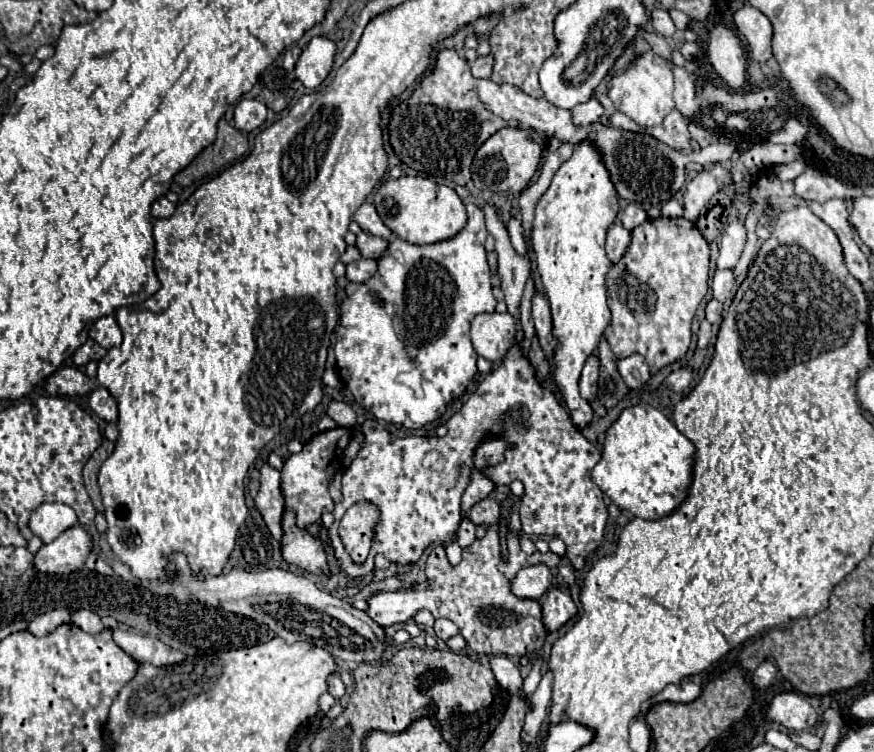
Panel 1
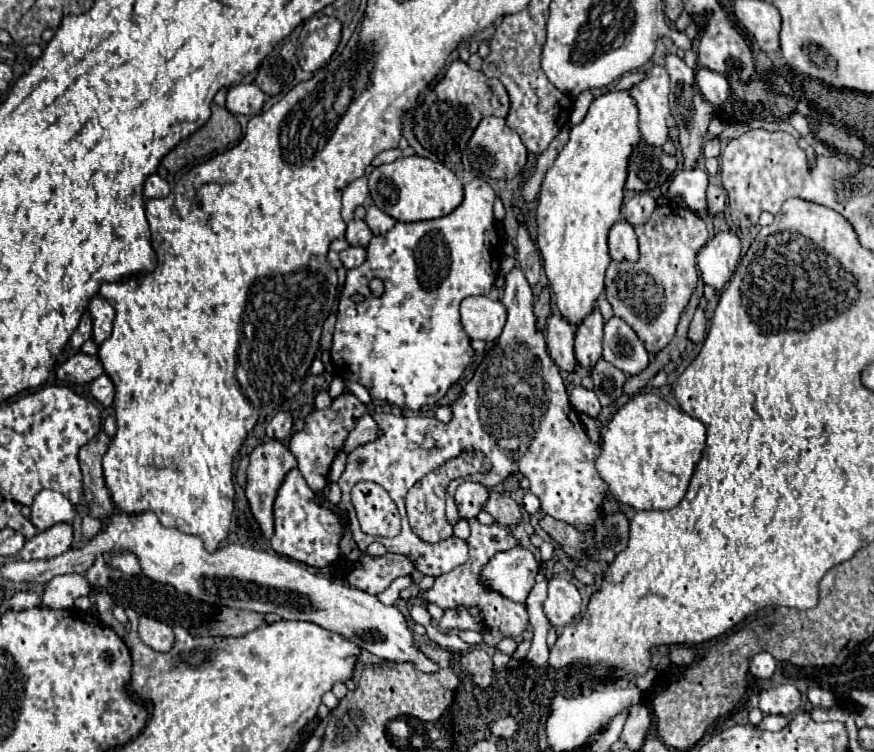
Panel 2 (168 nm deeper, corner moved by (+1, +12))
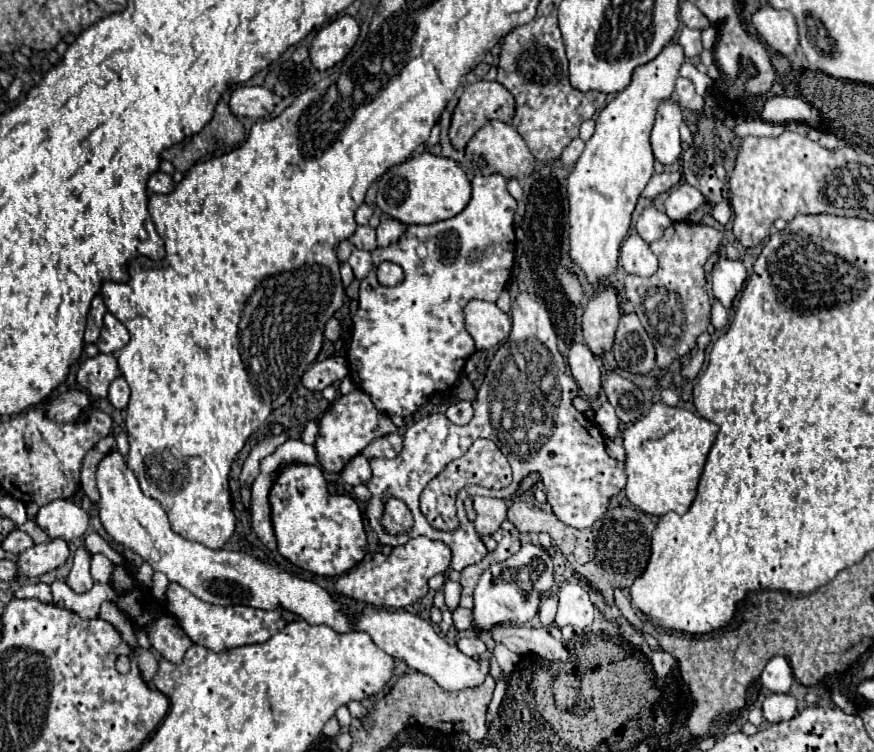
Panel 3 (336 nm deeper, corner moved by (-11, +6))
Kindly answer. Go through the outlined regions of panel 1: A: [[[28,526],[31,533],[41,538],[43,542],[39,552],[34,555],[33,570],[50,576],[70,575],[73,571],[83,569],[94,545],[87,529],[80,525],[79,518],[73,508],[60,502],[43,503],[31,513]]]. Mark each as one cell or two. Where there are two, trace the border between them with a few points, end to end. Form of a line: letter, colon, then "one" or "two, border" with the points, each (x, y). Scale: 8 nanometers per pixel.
A: two, border (79, 524), (72, 525), (51, 541), (43, 544)

